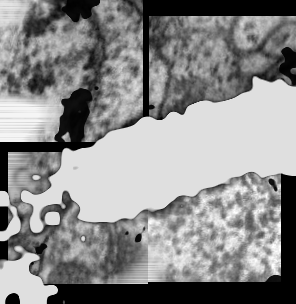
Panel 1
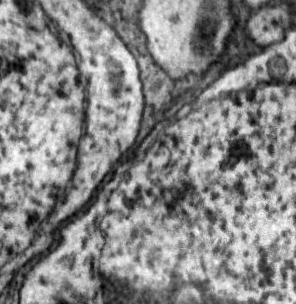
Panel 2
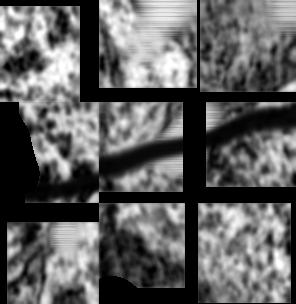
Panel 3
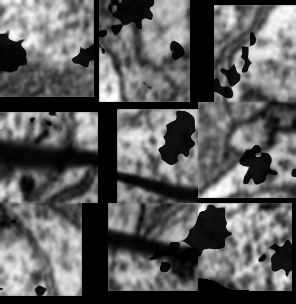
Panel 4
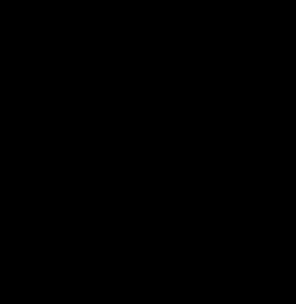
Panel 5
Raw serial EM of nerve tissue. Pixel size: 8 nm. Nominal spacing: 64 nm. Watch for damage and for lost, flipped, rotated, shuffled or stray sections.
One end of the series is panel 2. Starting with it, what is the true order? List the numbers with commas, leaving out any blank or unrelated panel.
2, 4, 3, 1

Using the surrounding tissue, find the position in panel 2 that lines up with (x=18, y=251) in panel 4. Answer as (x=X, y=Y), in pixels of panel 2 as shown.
(x=47, y=38)

